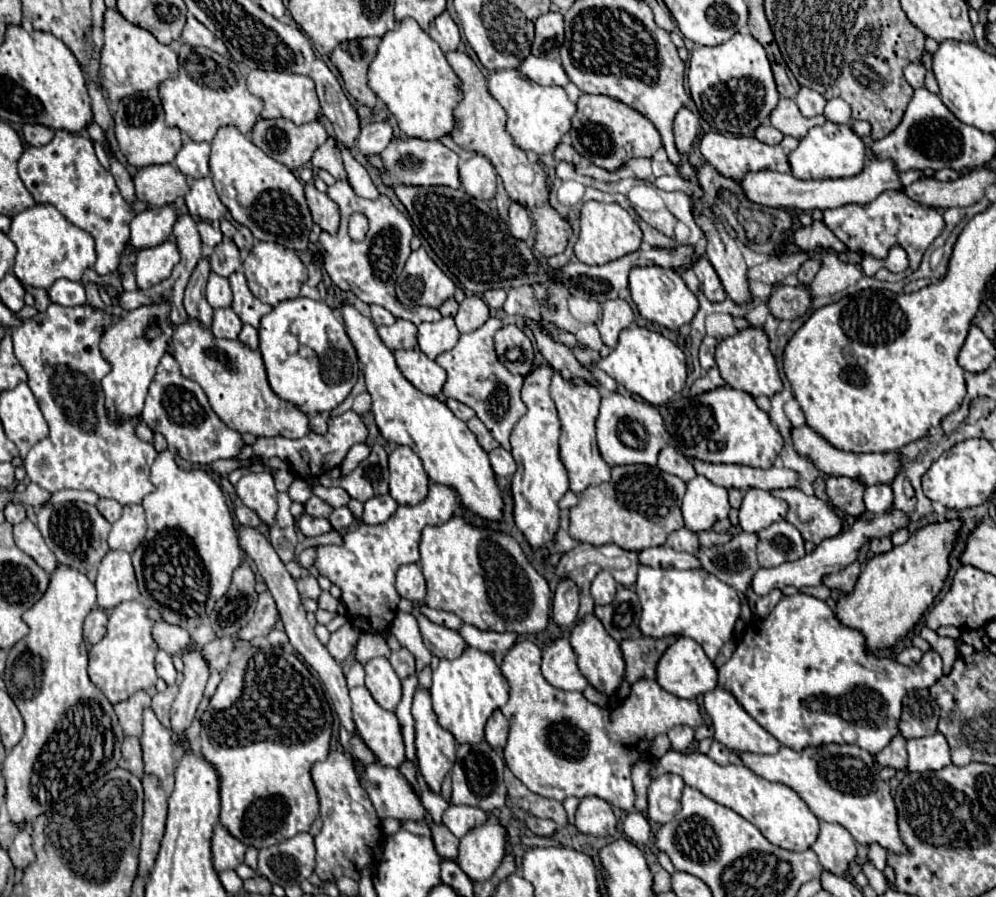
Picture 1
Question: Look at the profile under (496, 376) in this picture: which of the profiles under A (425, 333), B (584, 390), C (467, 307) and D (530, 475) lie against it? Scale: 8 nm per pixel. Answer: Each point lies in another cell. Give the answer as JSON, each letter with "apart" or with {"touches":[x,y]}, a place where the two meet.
{"A":{"touches":[448,350]},"B":"apart","C":{"touches":[476,328]},"D":{"touches":[521,416]}}

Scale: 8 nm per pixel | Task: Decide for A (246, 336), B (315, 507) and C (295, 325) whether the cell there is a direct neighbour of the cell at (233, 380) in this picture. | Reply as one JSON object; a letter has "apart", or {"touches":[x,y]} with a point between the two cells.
{"A":{"touches":[247,344]},"B":"apart","C":{"touches":[274,391]}}

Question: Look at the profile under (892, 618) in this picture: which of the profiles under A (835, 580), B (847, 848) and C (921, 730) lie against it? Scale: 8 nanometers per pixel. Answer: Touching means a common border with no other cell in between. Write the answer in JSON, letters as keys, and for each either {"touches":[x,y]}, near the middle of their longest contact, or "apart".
{"A":{"touches":[856,581]},"B":"apart","C":"apart"}

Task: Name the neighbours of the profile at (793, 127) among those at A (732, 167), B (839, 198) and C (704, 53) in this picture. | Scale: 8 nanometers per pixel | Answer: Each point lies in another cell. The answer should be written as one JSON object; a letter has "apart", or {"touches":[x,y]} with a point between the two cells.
{"A":{"touches":[793,136]},"B":"apart","C":{"touches":[773,108]}}

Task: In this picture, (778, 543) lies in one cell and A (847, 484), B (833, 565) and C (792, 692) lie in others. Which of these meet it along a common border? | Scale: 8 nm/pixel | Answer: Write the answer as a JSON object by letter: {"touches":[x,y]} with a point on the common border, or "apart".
{"A":"apart","B":{"touches":[783,562]},"C":"apart"}

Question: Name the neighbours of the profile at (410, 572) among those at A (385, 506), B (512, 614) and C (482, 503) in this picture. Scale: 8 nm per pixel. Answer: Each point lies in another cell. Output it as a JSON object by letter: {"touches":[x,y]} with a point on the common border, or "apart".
{"A":"apart","B":{"touches":[424,580]},"C":"apart"}

